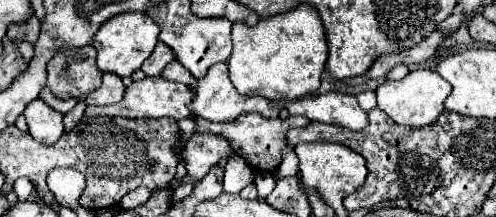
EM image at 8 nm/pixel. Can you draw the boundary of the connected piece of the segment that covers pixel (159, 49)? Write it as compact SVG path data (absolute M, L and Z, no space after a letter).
M159 41L157 43L157 47L155 47L155 51L149 55L149 59L145 59L145 63L141 65L141 69L143 69L143 73L147 75L147 77L155 77L155 75L159 75L161 71L163 71L163 67L169 63L169 61L173 61L175 59L175 55L173 55L173 51L171 51L171 47L167 47L163 41Z

